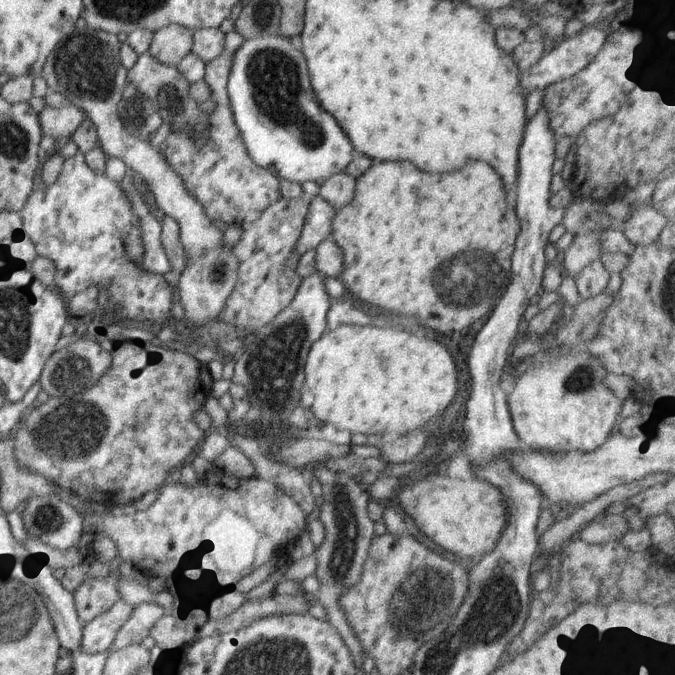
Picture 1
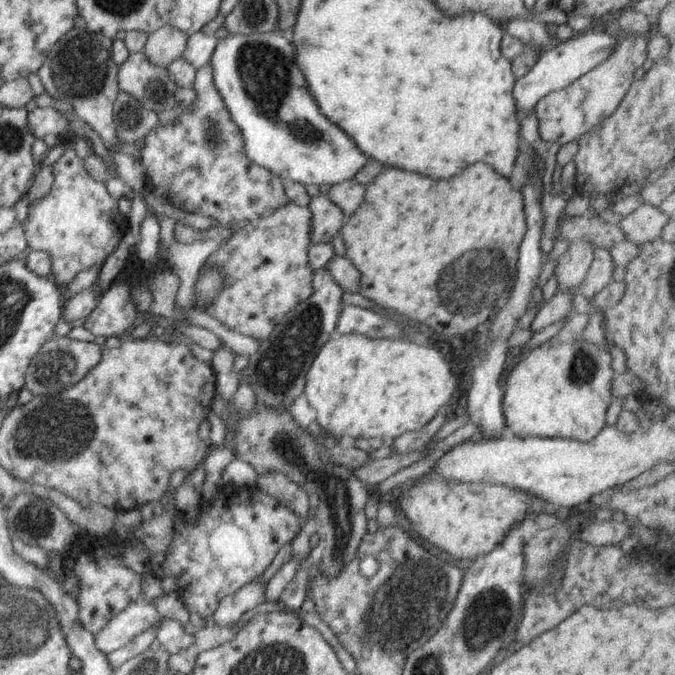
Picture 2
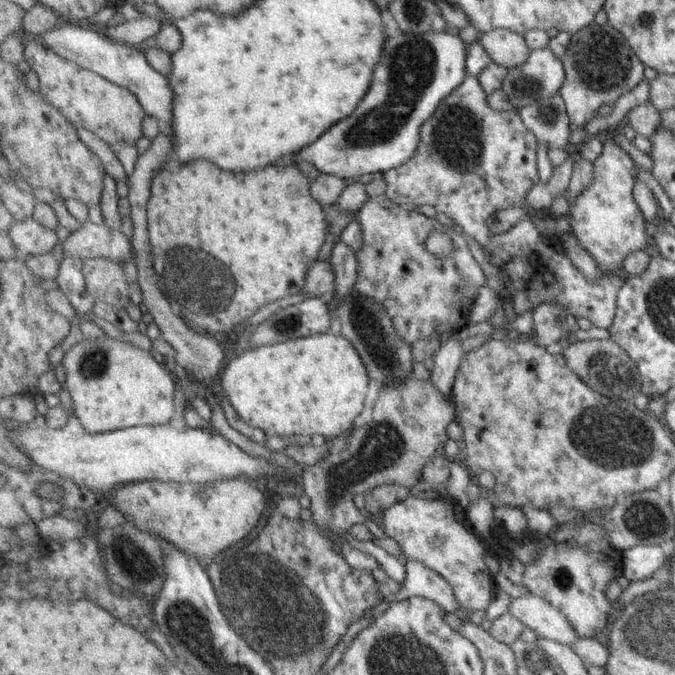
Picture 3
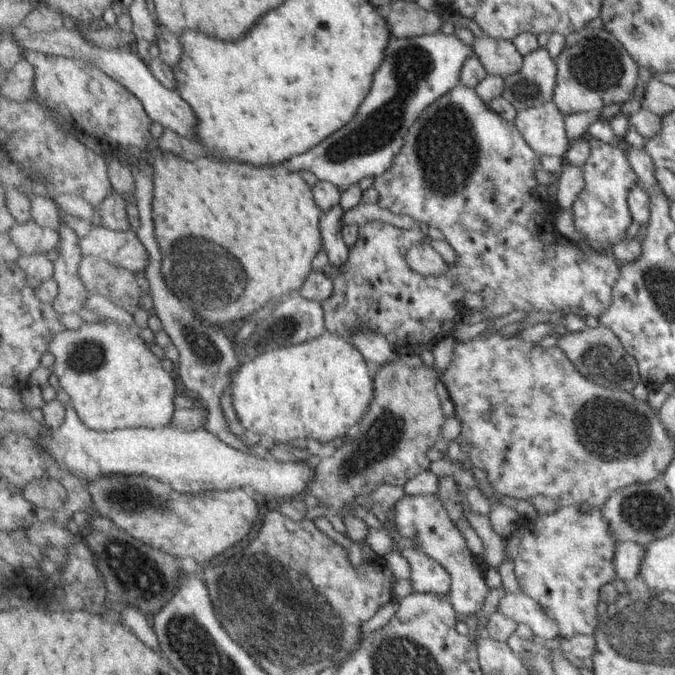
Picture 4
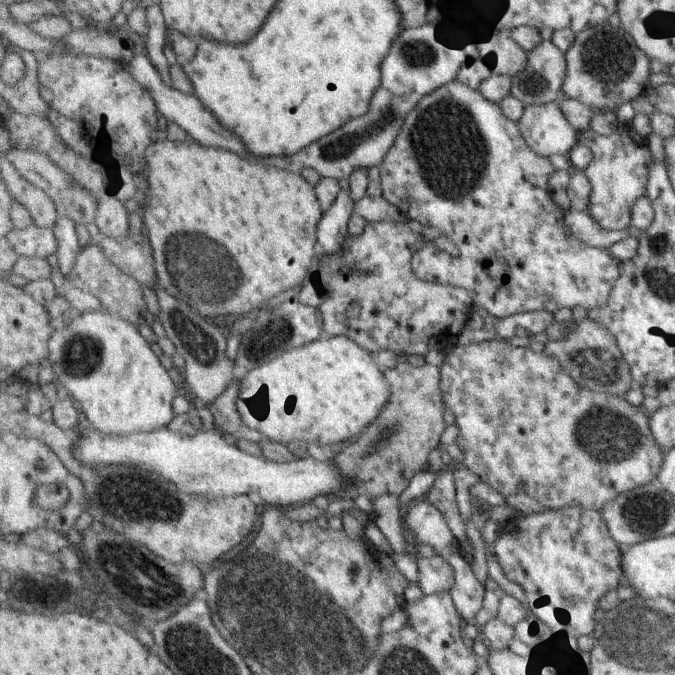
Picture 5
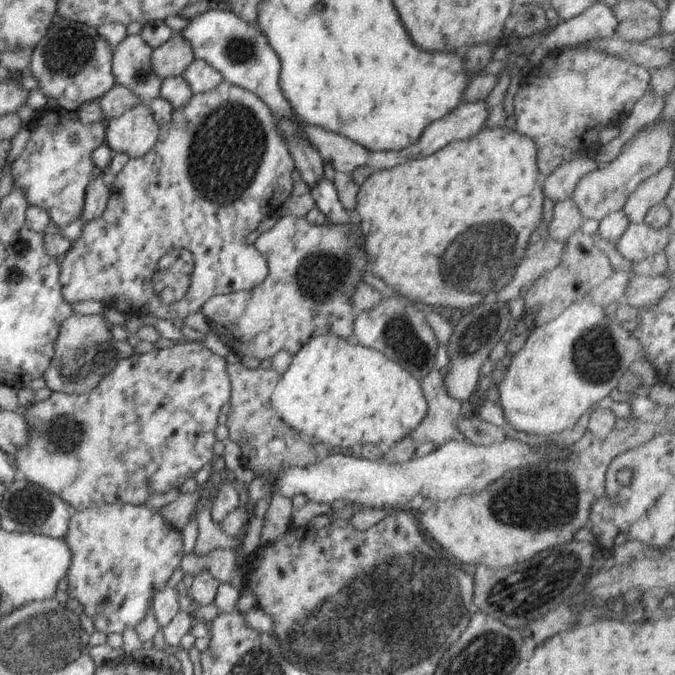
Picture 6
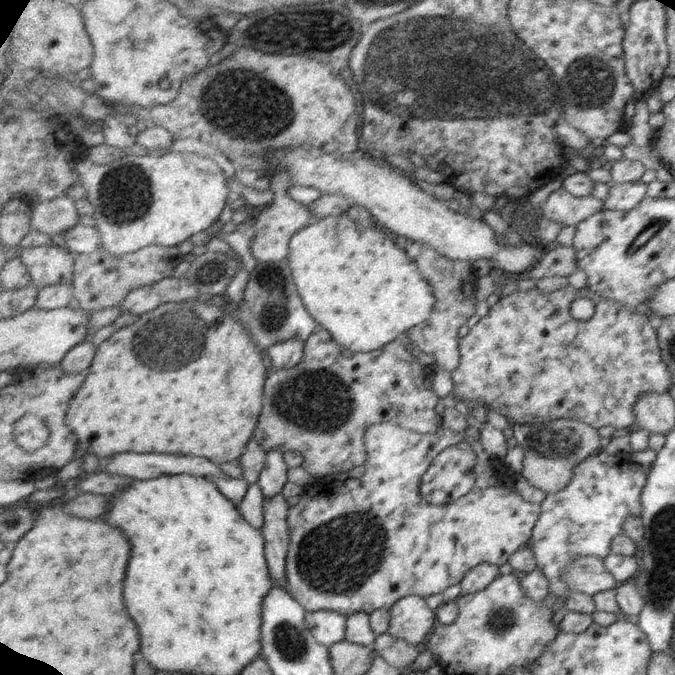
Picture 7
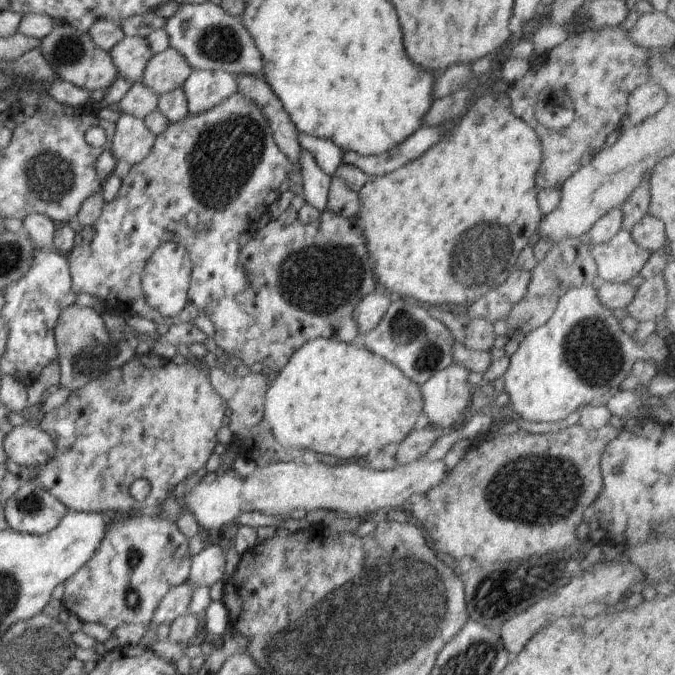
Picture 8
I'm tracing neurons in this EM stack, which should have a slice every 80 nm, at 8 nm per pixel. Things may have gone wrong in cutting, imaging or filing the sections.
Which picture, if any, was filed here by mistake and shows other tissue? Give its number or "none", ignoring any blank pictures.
none

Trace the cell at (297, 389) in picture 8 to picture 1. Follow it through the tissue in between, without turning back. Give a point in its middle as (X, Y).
(370, 379)

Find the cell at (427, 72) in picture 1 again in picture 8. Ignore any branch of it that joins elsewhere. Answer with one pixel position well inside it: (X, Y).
(333, 53)

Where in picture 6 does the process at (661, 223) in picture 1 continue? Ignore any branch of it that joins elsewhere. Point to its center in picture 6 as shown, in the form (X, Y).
(640, 241)

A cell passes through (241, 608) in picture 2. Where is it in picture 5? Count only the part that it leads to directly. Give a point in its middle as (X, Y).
(434, 576)

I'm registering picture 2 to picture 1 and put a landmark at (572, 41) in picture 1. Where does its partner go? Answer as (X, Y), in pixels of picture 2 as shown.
(570, 48)

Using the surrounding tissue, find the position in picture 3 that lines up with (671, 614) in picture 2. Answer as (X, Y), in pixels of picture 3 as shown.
(1, 604)

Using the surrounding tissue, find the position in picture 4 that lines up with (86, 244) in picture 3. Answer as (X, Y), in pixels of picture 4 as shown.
(87, 243)

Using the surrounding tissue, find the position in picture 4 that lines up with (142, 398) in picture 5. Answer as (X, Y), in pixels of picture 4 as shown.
(139, 397)

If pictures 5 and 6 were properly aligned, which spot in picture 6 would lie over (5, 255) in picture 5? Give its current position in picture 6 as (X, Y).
(674, 249)

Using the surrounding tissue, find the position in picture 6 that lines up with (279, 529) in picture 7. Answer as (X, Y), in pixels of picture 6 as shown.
(289, 143)

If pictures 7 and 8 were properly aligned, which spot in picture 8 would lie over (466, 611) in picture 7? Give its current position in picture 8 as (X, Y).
(85, 171)

